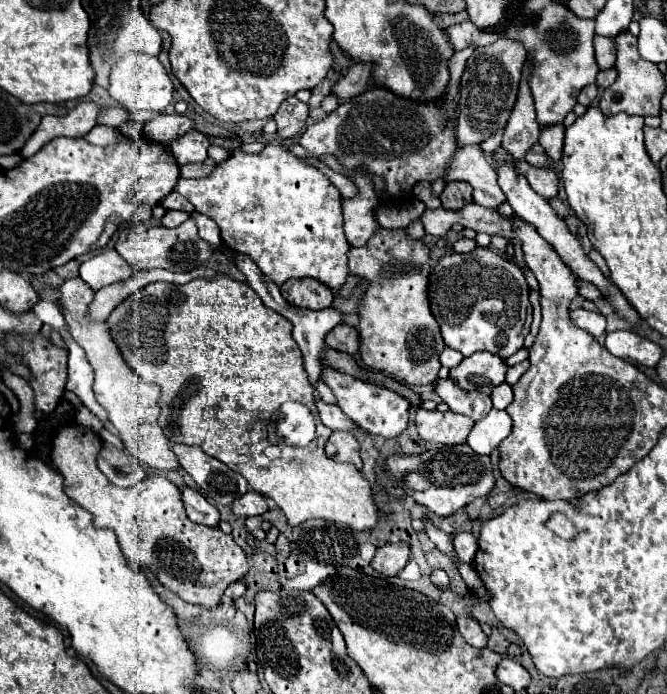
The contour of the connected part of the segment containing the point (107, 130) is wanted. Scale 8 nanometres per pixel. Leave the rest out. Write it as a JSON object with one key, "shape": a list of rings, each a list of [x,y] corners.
{"shape":[[[98,125],[98,127],[94,127],[94,131],[90,131],[84,139],[90,141],[90,143],[94,143],[94,145],[104,145],[104,147],[106,147],[106,145],[114,145],[114,143],[118,143],[118,139],[120,139],[120,131],[114,129],[114,127]]]}

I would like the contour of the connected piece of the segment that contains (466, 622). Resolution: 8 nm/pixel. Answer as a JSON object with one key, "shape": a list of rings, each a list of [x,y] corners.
{"shape":[[[462,615],[462,617],[456,619],[456,623],[458,623],[458,631],[460,631],[462,637],[466,639],[466,643],[470,643],[470,645],[474,645],[474,647],[486,647],[488,637],[484,635],[484,631],[480,629],[480,623],[478,623],[474,617]]]}

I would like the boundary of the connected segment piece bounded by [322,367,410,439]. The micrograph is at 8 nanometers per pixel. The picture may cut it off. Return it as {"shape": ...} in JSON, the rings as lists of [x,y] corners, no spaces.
{"shape":[[[330,367],[322,369],[322,379],[326,381],[326,385],[332,389],[332,393],[336,395],[338,407],[366,433],[370,435],[382,435],[384,439],[394,439],[398,437],[406,427],[408,427],[408,409],[410,409],[410,401],[404,399],[402,395],[398,395],[392,389],[374,385],[374,383],[364,383],[360,379],[354,379],[350,375],[332,371]]]}

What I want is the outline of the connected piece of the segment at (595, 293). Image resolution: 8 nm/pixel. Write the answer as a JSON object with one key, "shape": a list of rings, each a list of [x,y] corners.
{"shape":[[[578,281],[578,293],[580,293],[584,299],[590,299],[590,301],[600,299],[600,291],[598,291],[596,287],[590,287],[588,281]]]}

